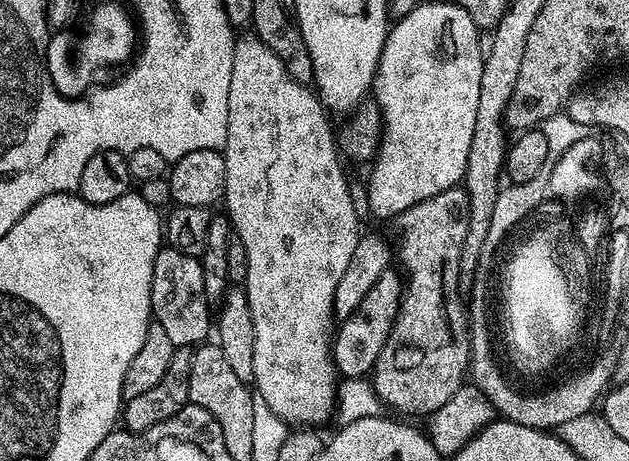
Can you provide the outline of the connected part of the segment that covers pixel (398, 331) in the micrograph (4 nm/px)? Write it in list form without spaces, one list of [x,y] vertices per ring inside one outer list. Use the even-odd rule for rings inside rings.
[[[442,261],[435,269],[414,269],[410,277],[415,285],[407,284],[404,289],[402,308],[390,332],[390,338],[384,343],[380,355],[372,370],[372,384],[375,394],[386,409],[395,409],[398,413],[423,413],[429,415],[443,407],[452,399],[458,388],[464,384],[470,367],[470,327],[468,309],[457,301],[458,293],[454,284],[460,278],[457,264],[449,265]]]

